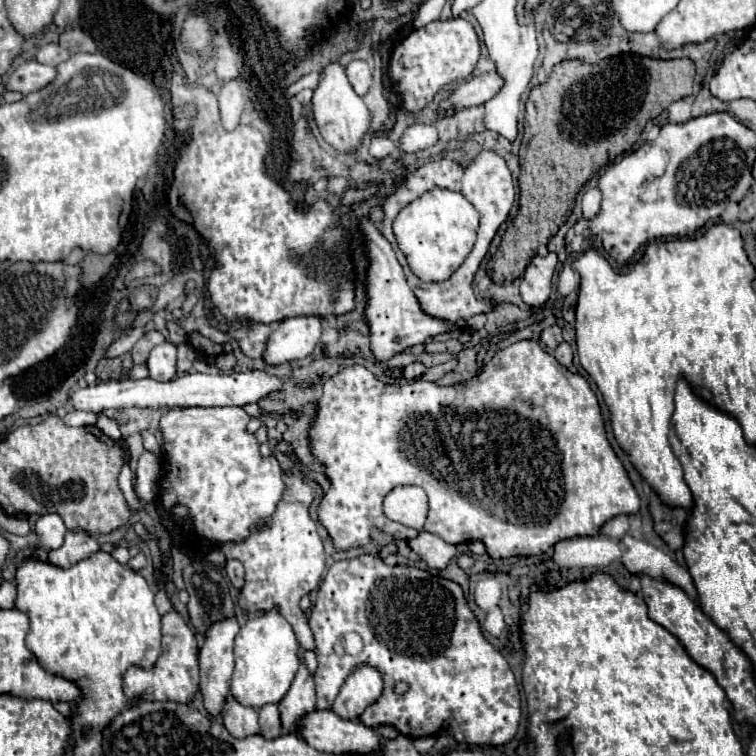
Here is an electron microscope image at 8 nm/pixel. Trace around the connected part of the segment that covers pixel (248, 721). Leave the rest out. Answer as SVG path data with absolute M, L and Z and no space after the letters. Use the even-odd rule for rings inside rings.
M228 697L222 719L224 719L224 727L228 729L228 733L234 735L236 739L244 739L244 737L260 733L256 709L240 705L234 697Z

